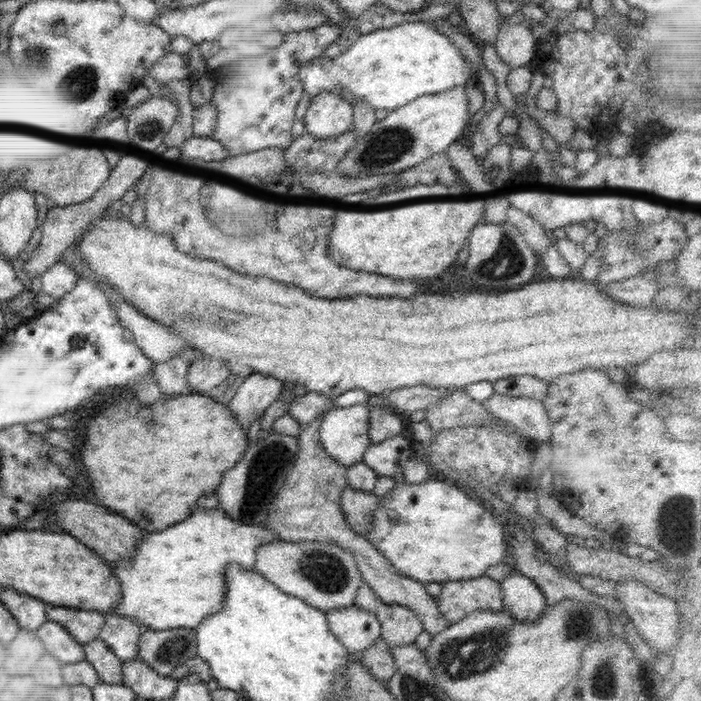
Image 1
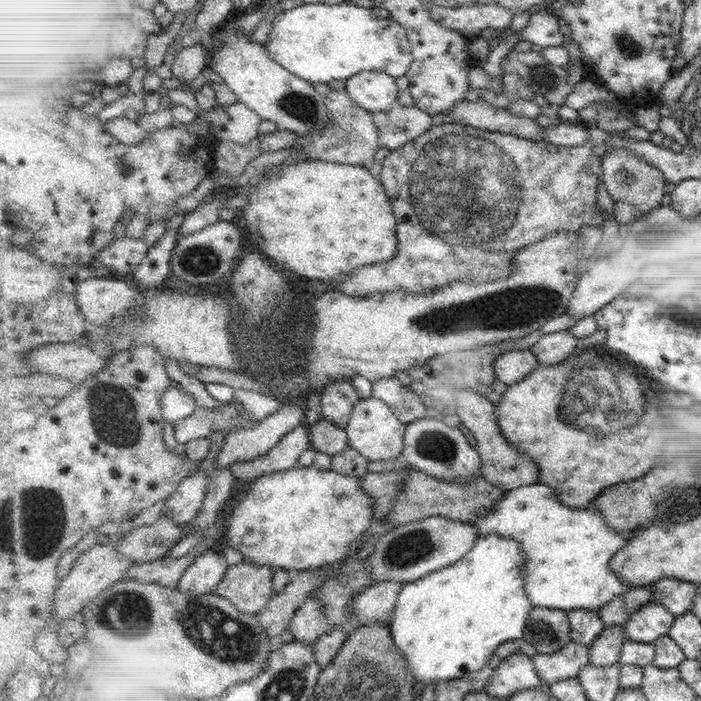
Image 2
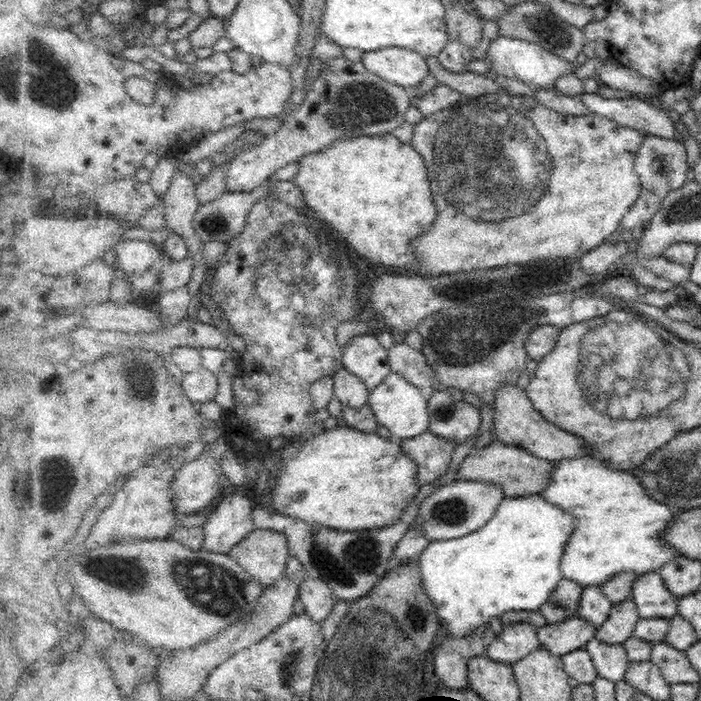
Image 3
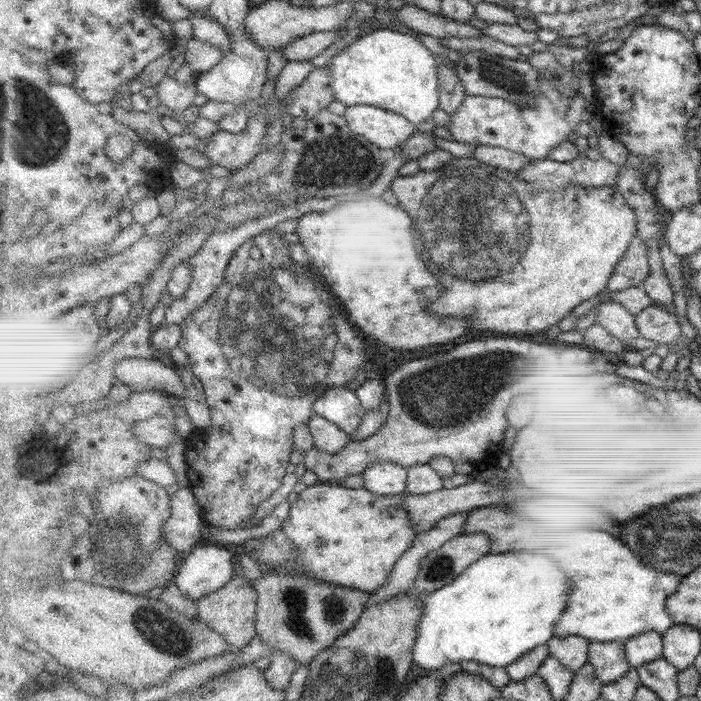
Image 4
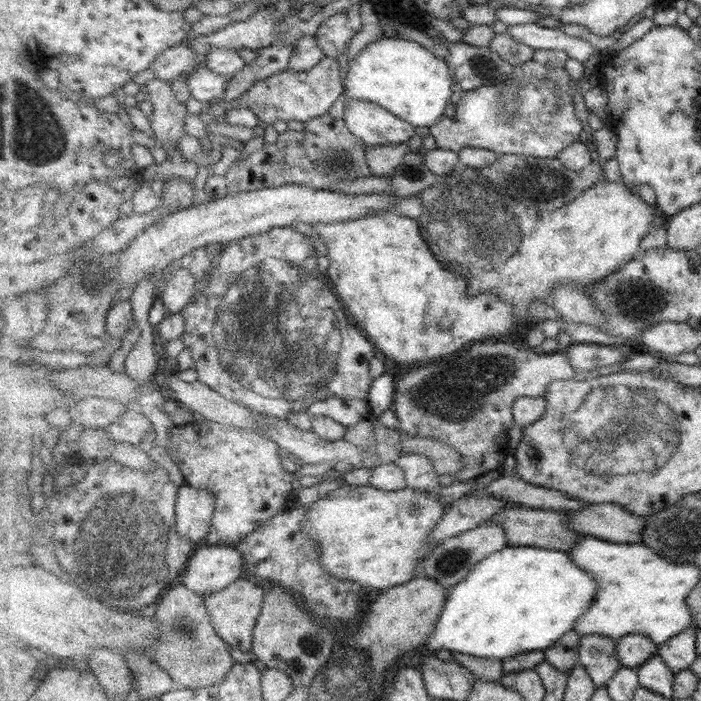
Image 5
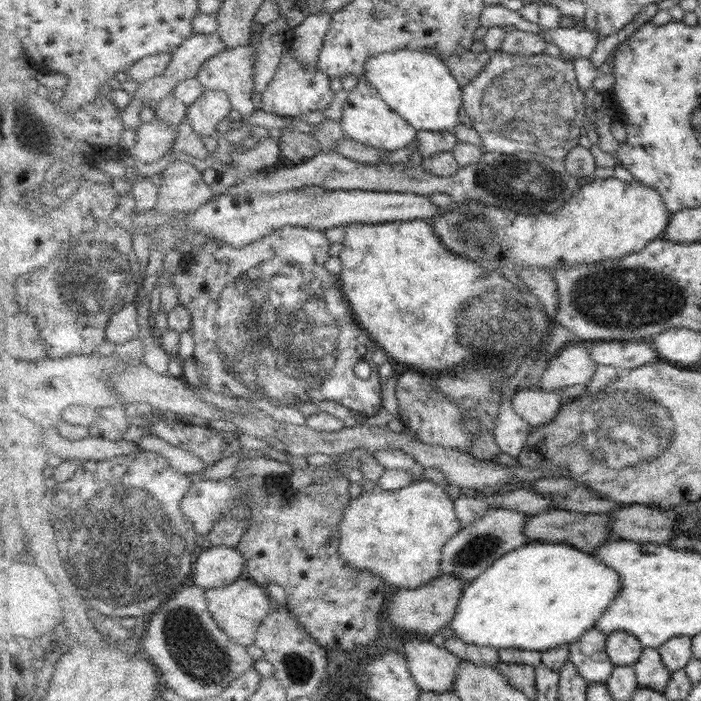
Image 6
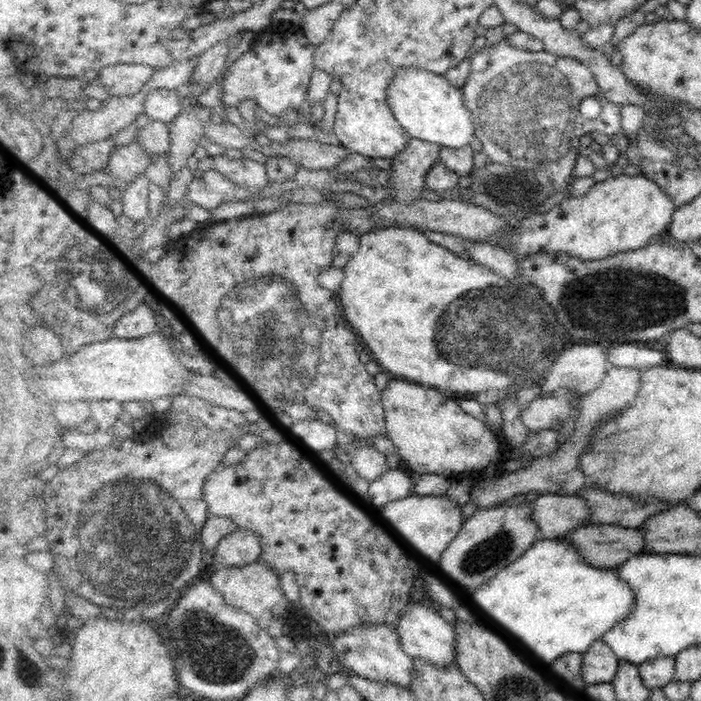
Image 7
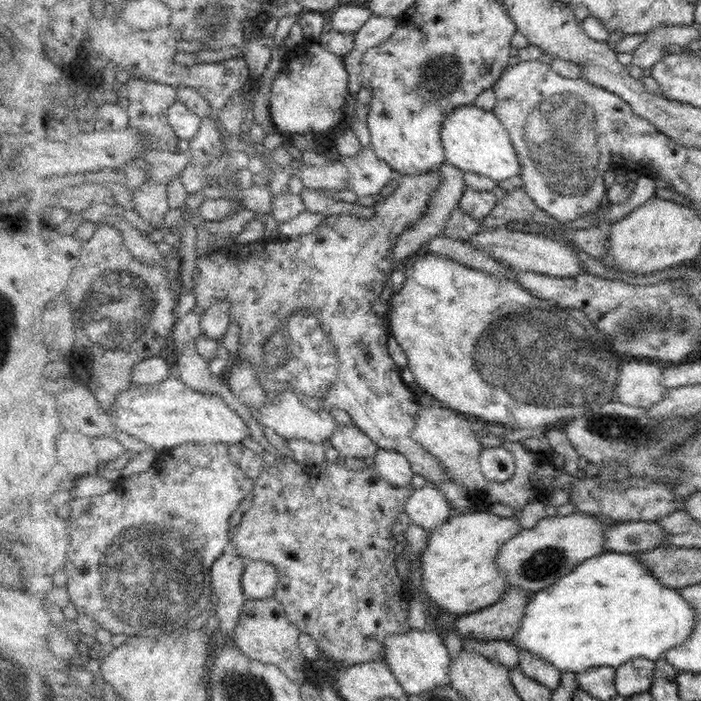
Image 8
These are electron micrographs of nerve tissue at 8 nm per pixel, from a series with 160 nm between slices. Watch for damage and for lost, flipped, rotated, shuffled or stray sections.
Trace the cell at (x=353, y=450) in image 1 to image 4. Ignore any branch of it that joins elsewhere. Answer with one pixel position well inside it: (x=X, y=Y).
(x=385, y=478)

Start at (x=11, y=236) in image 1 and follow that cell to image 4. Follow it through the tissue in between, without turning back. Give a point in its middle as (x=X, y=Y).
(x=691, y=230)

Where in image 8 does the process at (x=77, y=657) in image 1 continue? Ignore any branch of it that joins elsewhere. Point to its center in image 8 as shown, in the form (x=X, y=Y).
(x=601, y=683)

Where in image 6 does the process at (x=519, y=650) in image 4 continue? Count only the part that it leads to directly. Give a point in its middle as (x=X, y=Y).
(x=547, y=595)

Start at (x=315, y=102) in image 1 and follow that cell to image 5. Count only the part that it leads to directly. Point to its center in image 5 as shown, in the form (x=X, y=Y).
(x=375, y=126)

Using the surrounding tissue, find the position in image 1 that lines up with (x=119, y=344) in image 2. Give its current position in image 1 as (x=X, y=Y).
(x=594, y=348)

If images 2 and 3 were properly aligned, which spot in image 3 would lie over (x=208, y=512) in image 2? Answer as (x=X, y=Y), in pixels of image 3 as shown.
(x=227, y=475)

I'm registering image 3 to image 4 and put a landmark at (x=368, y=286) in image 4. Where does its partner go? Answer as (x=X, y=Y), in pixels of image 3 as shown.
(x=388, y=230)

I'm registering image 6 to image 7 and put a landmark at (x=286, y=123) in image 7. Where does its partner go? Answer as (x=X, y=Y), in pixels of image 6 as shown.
(x=292, y=116)

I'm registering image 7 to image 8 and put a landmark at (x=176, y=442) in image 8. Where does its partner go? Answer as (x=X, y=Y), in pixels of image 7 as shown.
(x=160, y=402)

